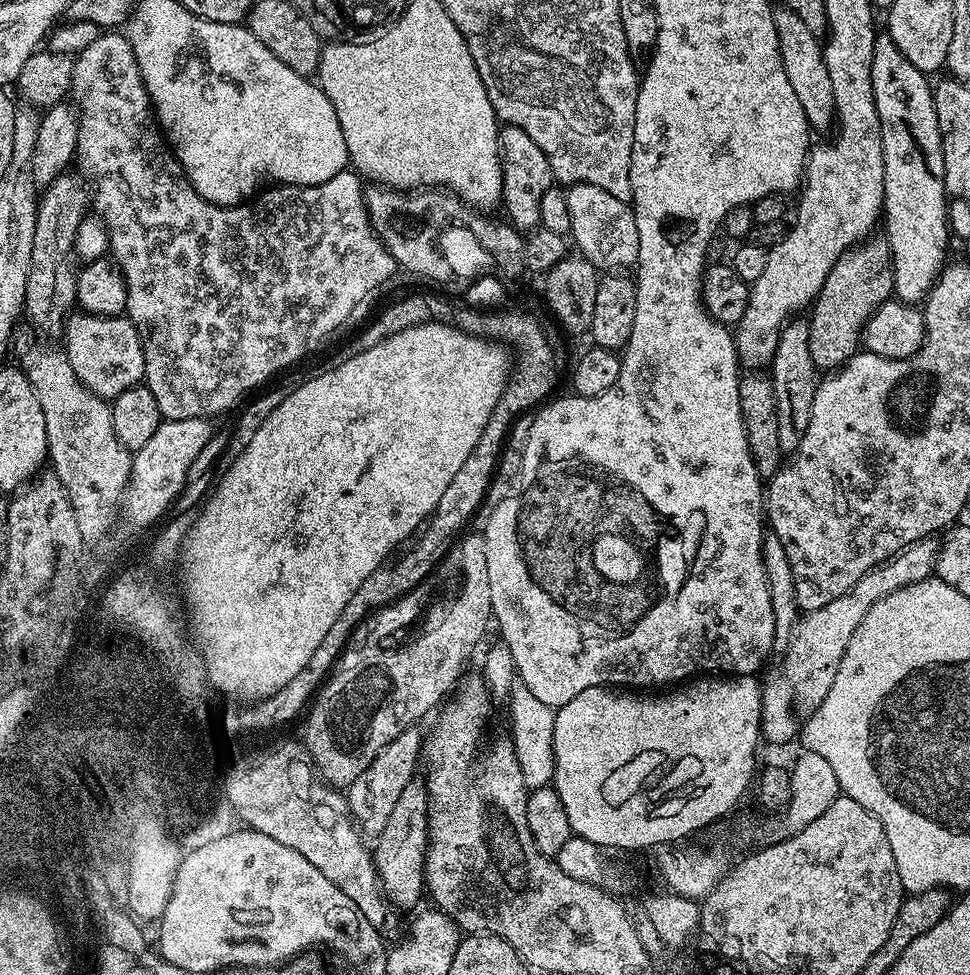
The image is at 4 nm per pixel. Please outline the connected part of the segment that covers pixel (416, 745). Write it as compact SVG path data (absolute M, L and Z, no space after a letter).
M414 726L407 728L398 738L394 738L380 752L378 758L374 758L374 762L370 762L370 766L366 766L366 770L362 770L362 774L358 774L358 778L354 778L354 782L346 789L348 810L365 837L375 838L382 826L386 826L402 790L417 775L416 764L418 768L424 737L423 733L417 730Z

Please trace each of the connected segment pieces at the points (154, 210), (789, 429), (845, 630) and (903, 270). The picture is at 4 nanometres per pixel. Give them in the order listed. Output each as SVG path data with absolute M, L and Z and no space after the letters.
M101 31L100 36L94 38L90 46L86 46L86 50L78 53L78 59L72 66L71 95L76 96L74 104L78 109L80 122L74 164L75 167L81 168L79 171L85 177L92 176L90 204L95 215L99 216L108 228L108 252L116 267L120 269L120 273L124 275L128 291L126 315L134 322L140 340L144 344L144 380L150 394L154 394L154 402L158 402L158 410L164 420L199 416L216 418L219 412L234 407L236 403L239 405L249 395L247 392L251 388L266 383L275 372L298 363L319 340L326 339L335 328L342 327L351 318L352 311L379 284L386 283L395 272L398 272L396 259L388 253L384 243L372 231L372 224L368 221L368 208L364 205L366 188L365 185L360 185L361 177L355 171L339 172L334 174L334 178L321 184L272 186L261 191L251 203L233 204L231 208L211 204L200 197L186 178L184 171L180 169L180 163L176 161L160 125L156 122L152 111L152 99L148 97L148 91L142 82L142 74L136 65L134 50L123 31Z
M793 318L780 332L778 346L772 355L770 379L774 386L774 402L778 406L778 446L781 453L791 454L802 442L806 426L810 426L810 410L818 383L818 369L814 358L810 358L810 330L807 319Z
M932 538L914 542L886 563L862 574L852 591L842 594L842 598L834 598L834 602L826 602L826 606L801 615L791 642L783 649L780 665L769 667L762 676L760 730L767 743L769 740L772 744L788 744L795 736L797 739L802 718L811 716L818 706L822 706L822 698L830 694L830 686L834 686L834 674L838 674L846 646L850 646L850 638L854 638L854 630L862 618L866 618L870 606L902 586L929 579L936 567L937 547L937 541Z
M877 35L874 42L874 62L872 63L872 81L874 82L874 102L878 106L878 122L882 126L882 158L884 159L884 211L882 213L882 224L884 228L883 235L886 237L890 246L890 254L892 255L892 268L894 270L894 284L892 290L895 299L901 300L904 304L913 306L919 305L928 299L928 291L934 287L936 280L940 277L940 273L946 267L946 259L944 255L948 252L948 204L950 205L950 197L944 191L944 151L942 150L942 134L938 130L938 114L934 110L934 98L932 97L934 88L930 83L929 77L922 70L918 70L918 66L914 66L914 62L910 62L910 58L906 58L906 54L902 54L902 50L898 50L898 46L894 46L894 42L888 35Z

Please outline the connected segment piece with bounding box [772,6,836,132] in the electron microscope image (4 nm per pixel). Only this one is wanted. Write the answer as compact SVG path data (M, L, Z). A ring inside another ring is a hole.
M776 6L773 7L772 13L774 14L774 26L778 30L778 50L782 54L782 66L786 70L786 78L790 78L790 87L798 97L802 110L806 110L809 129L816 131L817 128L820 132L826 131L827 128L831 129L836 118L836 107L834 106L834 90L830 83L830 70L826 70L824 61L821 37L817 33L811 32L806 27L806 22L802 22L802 18L798 18L798 14L794 14L794 10Z

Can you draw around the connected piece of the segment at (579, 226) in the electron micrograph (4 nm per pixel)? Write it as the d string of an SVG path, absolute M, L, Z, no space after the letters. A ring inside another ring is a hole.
M574 184L567 189L566 206L570 206L570 240L594 267L608 274L633 267L638 258L638 226L629 201L614 198L593 184Z

